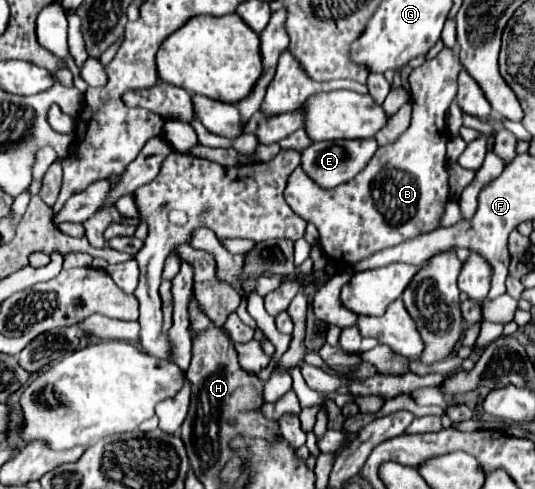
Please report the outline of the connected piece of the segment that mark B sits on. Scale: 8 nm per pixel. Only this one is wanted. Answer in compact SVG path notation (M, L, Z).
M445 47L437 57L411 71L411 125L393 145L379 147L369 167L365 167L357 179L333 189L323 189L317 187L301 167L291 173L285 199L297 215L319 229L319 245L337 265L355 265L385 247L395 247L419 233L441 227L445 203L449 201L445 111L457 95L457 75L461 69L463 65L457 53Z

